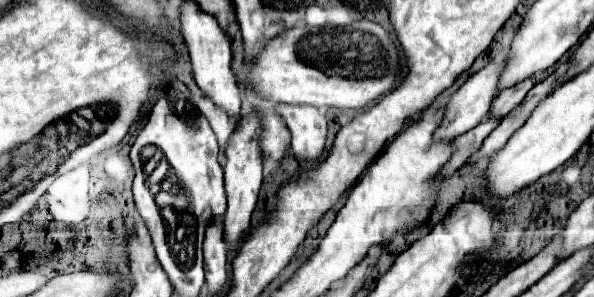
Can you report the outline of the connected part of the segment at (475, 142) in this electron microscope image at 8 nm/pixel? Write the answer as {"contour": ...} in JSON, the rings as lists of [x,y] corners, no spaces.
{"contour":[[[491,116],[487,122],[481,122],[479,126],[471,128],[469,132],[461,134],[459,138],[455,138],[455,144],[457,144],[457,146],[455,146],[453,158],[445,164],[445,168],[443,168],[443,172],[441,172],[441,180],[447,178],[447,176],[451,176],[457,168],[461,168],[461,166],[481,148],[483,140],[491,134],[491,130],[495,130],[495,128],[499,126],[499,122],[501,122],[501,118]]]}

